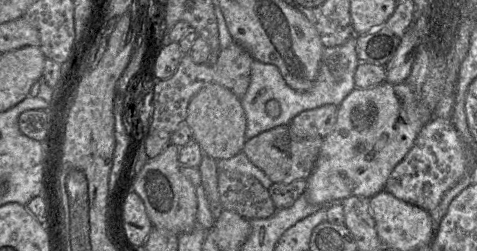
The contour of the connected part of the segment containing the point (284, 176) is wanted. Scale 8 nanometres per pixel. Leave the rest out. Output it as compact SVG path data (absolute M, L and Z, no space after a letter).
M289 124L274 127L246 141L242 152L273 183L307 180L315 166L324 138L300 138L292 133Z

